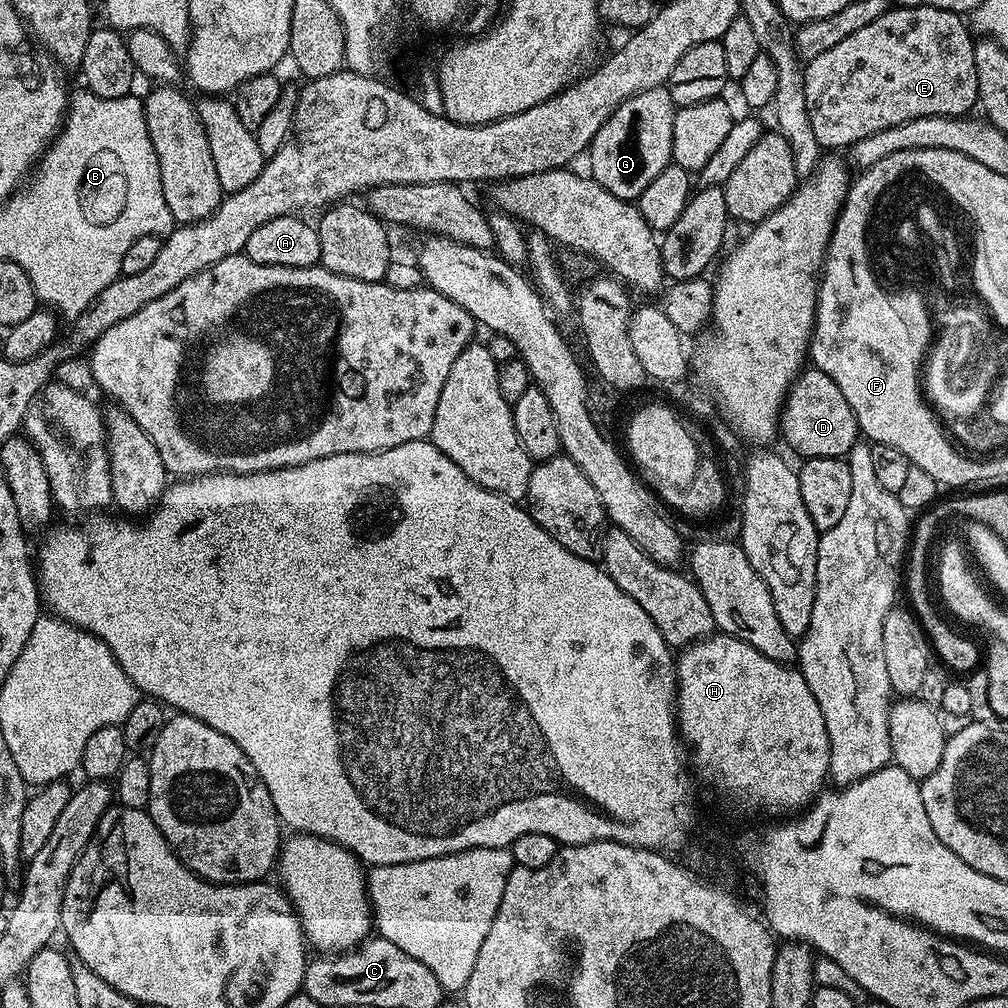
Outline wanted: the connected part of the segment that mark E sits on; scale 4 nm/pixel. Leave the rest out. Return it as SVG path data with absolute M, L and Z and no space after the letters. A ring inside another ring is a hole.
M892 6L886 14L874 18L870 26L850 34L850 38L842 38L838 46L830 46L830 50L822 50L818 58L807 61L804 64L804 81L810 127L821 149L848 150L862 138L878 134L878 130L890 130L890 126L898 126L914 118L968 116L971 108L975 109L978 104L974 36L961 13L930 6Z

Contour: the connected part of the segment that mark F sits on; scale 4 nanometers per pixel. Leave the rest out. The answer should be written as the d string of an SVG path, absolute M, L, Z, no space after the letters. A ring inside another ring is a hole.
M878 162L874 166L863 169L851 181L848 187L848 196L840 205L840 214L836 217L836 225L832 231L832 237L828 243L828 253L824 259L824 271L820 273L820 288L816 291L816 326L812 329L810 341L810 360L822 374L834 378L834 386L842 390L846 402L850 402L850 410L854 410L856 425L860 427L861 433L872 444L885 444L894 446L894 450L902 450L906 458L934 436L934 424L923 411L921 395L912 387L915 383L914 370L917 368L916 361L919 359L918 339L912 336L900 324L896 312L884 304L884 296L874 292L872 275L870 280L864 280L864 262L852 254L850 240L854 224L850 222L848 208L856 200L856 192L860 192L866 184L866 180L876 174L874 167L878 168Z

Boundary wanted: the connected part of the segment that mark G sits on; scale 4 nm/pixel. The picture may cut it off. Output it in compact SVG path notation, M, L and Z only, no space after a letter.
M664 86L639 92L623 100L614 110L614 114L606 118L602 130L594 134L592 143L586 149L586 161L588 160L589 166L592 167L592 179L597 180L603 188L610 190L610 194L618 198L629 202L639 201L642 190L646 190L646 186L650 186L650 182L654 182L654 178L662 174L665 166L672 163L672 139L677 107Z

